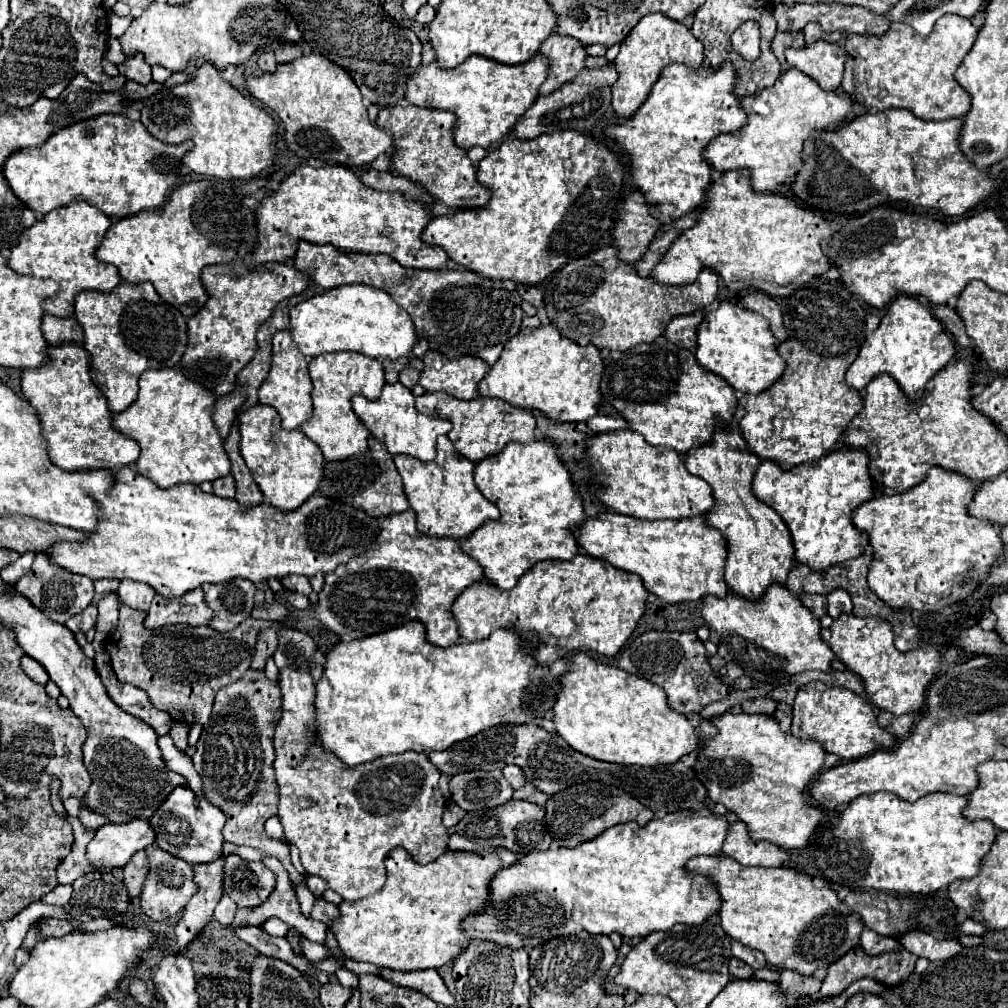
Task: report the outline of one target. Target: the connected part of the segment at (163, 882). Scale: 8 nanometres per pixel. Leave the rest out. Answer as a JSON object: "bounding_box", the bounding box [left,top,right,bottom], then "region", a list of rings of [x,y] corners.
{"bounding_box":[142,846,196,920],"region":[[[148,846],[146,848],[148,860],[150,860],[150,874],[146,876],[146,882],[142,886],[142,910],[144,914],[148,914],[152,920],[164,920],[168,916],[178,914],[184,904],[188,902],[188,898],[192,894],[196,894],[196,886],[192,882],[192,866],[172,854],[168,854],[166,850],[160,850],[158,846]]]}

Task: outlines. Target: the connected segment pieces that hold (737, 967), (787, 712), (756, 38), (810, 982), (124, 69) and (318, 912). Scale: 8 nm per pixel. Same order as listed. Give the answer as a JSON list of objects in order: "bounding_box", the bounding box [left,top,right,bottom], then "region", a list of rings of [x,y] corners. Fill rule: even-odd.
[{"bounding_box":[730,958,752,978],"region":[[[732,958],[730,960],[730,974],[736,976],[736,978],[750,978],[752,976],[752,968],[746,962],[742,962],[738,958]]]},{"bounding_box":[776,704,792,732],"region":[[[778,704],[778,708],[776,708],[776,720],[780,722],[780,728],[782,730],[786,730],[786,732],[790,732],[790,722],[792,722],[792,708],[788,706],[788,704]]]},{"bounding_box":[732,22,760,60],"region":[[[744,22],[734,34],[732,34],[732,48],[744,58],[744,60],[756,60],[760,58],[760,28],[756,22]]]},{"bounding_box":[778,970,820,996],"region":[[[782,970],[780,972],[780,982],[778,982],[780,990],[786,992],[786,994],[792,994],[792,996],[818,996],[818,990],[820,990],[820,980],[814,980],[810,976],[802,976],[802,974],[796,974],[792,970]]]},{"bounding_box":[118,54,152,84],"region":[[[140,54],[132,56],[132,58],[126,58],[120,66],[118,66],[120,74],[128,80],[134,80],[138,84],[148,84],[152,82],[152,72],[150,72],[150,66],[144,62],[144,58],[140,58]]]},{"bounding_box":[310,898,340,924],"region":[[[320,898],[320,900],[314,904],[310,917],[327,924],[331,920],[340,918],[340,910],[338,910],[338,906],[334,906],[334,904],[326,902],[324,898]]]}]

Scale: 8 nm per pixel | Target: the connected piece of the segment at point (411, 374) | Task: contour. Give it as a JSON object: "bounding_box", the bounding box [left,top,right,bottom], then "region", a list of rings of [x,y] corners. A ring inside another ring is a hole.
{"bounding_box":[400,358,424,388],"region":[[[410,358],[408,366],[400,372],[400,382],[406,386],[406,388],[412,388],[418,384],[418,378],[420,378],[420,370],[424,370],[424,364],[420,358]]]}

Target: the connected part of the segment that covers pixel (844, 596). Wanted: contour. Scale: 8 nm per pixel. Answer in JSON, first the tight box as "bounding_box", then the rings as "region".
{"bounding_box":[828,588,852,618],"region":[[[836,588],[828,594],[828,614],[832,618],[838,618],[840,614],[850,614],[852,612],[852,600],[850,594],[842,588]]]}

